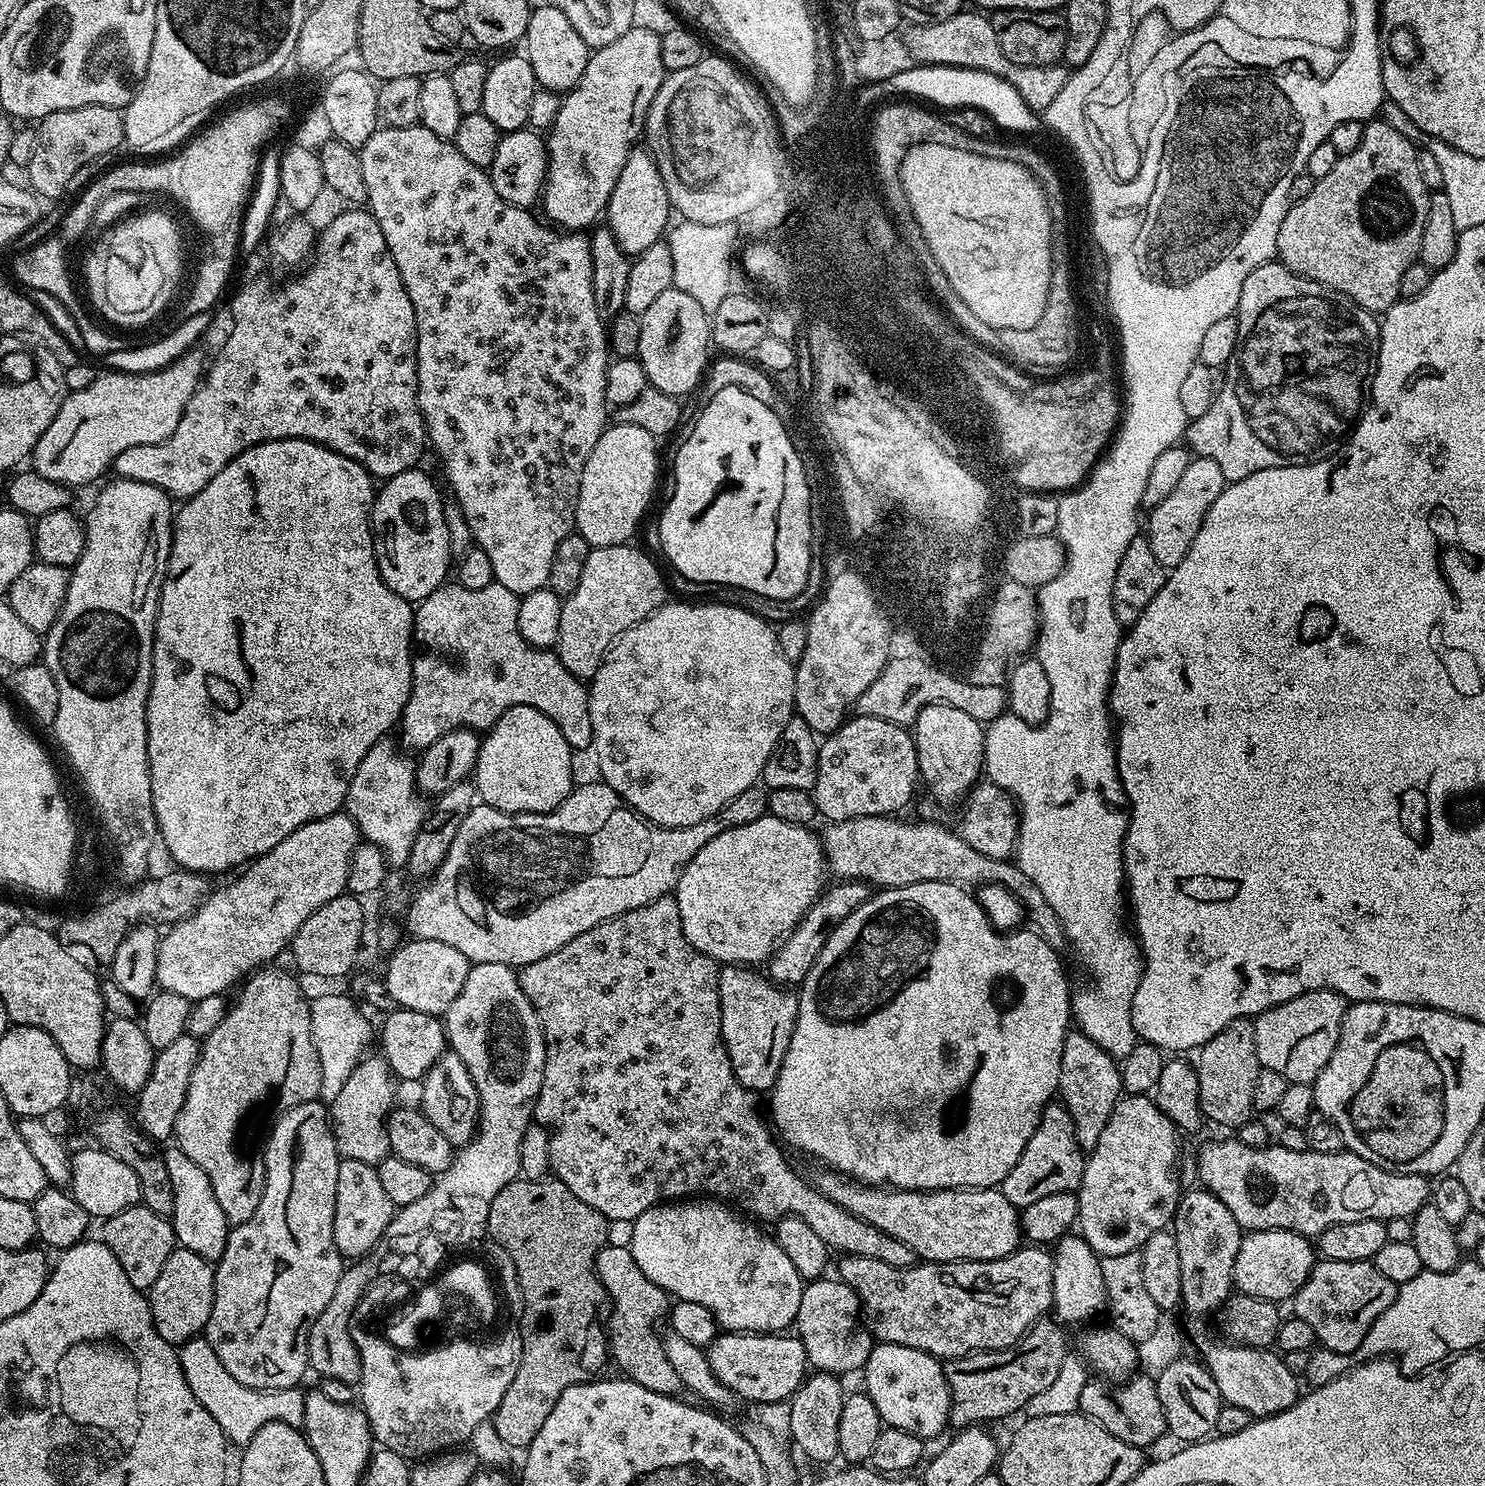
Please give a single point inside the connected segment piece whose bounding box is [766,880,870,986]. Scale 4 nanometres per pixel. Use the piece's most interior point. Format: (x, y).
(788, 965)

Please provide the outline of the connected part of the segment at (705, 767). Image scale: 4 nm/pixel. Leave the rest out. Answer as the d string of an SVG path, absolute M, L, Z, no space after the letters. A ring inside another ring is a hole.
M666 602L645 620L630 626L609 646L608 651L604 654L604 661L592 676L588 689L592 748L594 753L596 752L596 764L600 767L599 779L603 783L609 784L629 808L635 808L644 819L649 820L651 824L656 824L659 828L694 826L694 822L702 822L715 812L720 812L732 799L738 798L743 791L757 787L778 738L782 738L782 730L786 730L786 722L790 722L790 718L796 710L796 699L794 698L796 669L788 661L786 654L782 654L782 646L778 646L776 628L764 618L733 604L704 603L708 604ZM684 644L720 644L720 660L716 660L716 652L712 652L712 672L720 672L720 676L716 676L716 680L720 680L720 712L724 712L724 716L720 716L720 712L708 712L708 716L704 716L704 712L684 712L684 716L680 716L680 708L684 708L684 664L688 664L688 660L692 660L692 656L684 656Z

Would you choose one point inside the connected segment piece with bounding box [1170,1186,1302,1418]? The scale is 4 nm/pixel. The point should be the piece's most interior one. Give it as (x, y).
(1208, 1238)

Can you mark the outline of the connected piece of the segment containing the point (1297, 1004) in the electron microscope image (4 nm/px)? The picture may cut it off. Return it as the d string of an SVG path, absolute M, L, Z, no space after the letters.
M1319 988L1303 992L1298 998L1290 998L1290 1002L1267 1008L1252 1020L1254 1050L1261 1068L1282 1074L1289 1084L1311 1084L1326 1062L1330 1062L1334 1046L1338 1046L1338 1034L1348 1006L1349 1001L1340 993L1330 988Z

